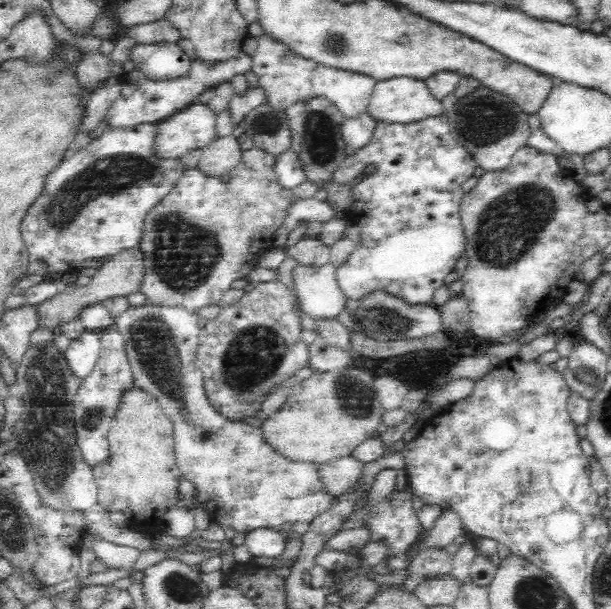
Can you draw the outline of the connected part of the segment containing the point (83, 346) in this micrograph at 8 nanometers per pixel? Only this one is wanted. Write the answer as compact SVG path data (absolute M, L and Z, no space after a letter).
M86 330L82 335L73 339L71 345L64 352L65 358L69 363L69 368L81 380L89 375L91 369L95 367L97 359L99 359L100 335L101 333L98 331Z

